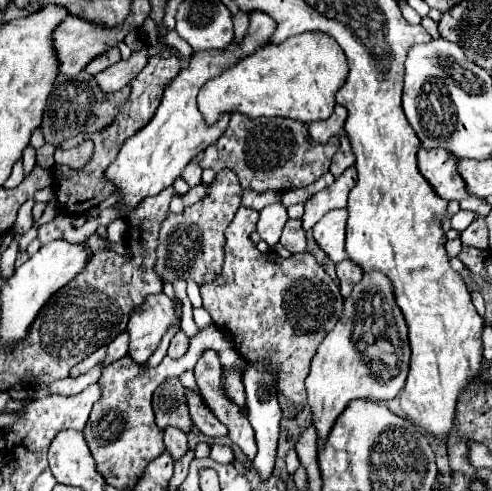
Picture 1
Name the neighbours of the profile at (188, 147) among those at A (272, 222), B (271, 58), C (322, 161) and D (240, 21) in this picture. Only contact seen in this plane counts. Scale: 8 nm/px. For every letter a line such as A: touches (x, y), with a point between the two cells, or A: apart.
A: apart
B: touches (214, 77)
C: touches (221, 134)
D: touches (246, 31)

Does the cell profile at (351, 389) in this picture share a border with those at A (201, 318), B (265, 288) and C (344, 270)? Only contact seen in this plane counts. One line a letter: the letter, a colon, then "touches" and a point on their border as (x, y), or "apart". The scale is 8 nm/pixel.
A: apart
B: touches (317, 348)
C: touches (355, 285)

